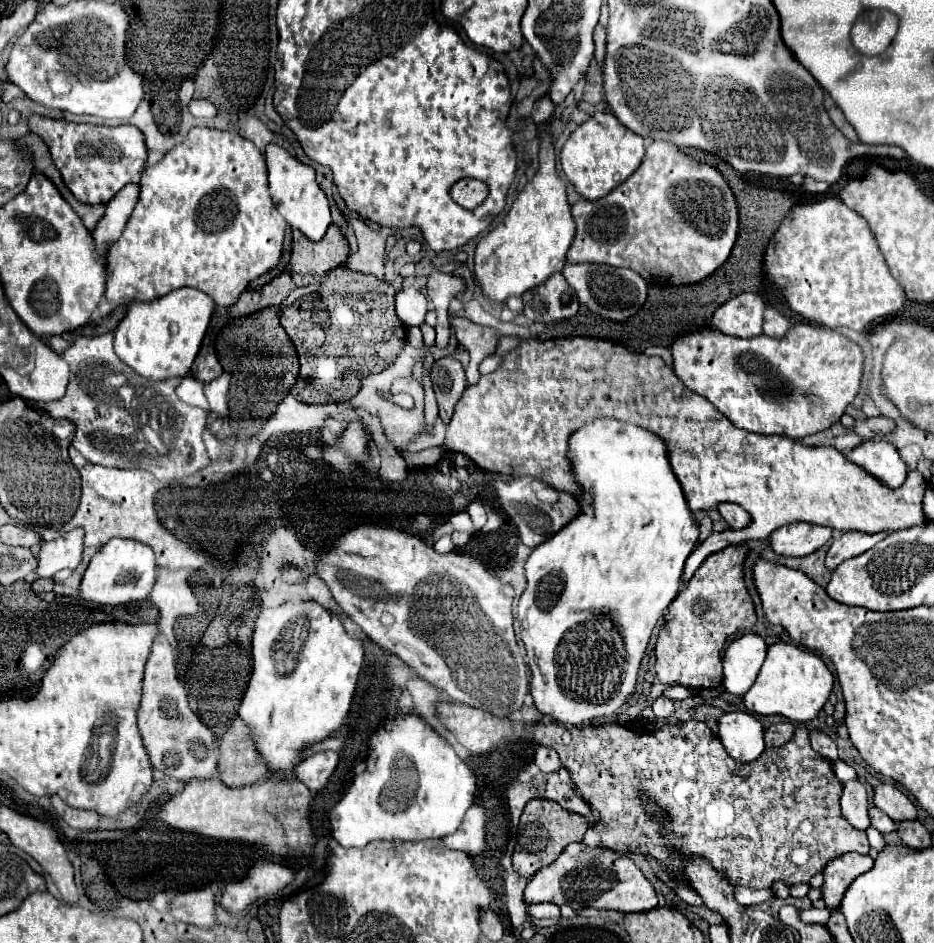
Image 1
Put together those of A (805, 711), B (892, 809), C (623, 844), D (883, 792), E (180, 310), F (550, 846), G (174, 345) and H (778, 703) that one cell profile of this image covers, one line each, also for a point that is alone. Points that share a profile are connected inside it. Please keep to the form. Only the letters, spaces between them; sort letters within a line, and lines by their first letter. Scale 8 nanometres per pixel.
A H
B D
C
E G
F

